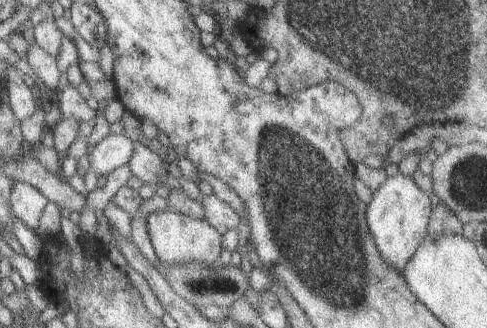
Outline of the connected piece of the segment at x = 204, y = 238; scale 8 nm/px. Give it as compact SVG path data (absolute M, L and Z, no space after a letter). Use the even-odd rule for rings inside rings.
M168 209L152 211L145 217L145 229L157 262L161 265L168 266L186 261L211 265L219 261L219 254L222 250L221 234L208 225L204 219L195 219Z

